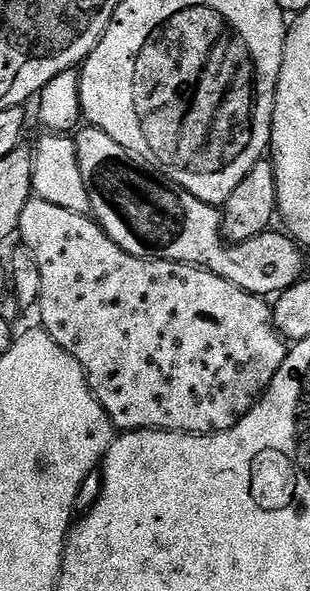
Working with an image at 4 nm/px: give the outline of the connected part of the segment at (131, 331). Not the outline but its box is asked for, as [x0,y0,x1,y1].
[17,197,288,435]

